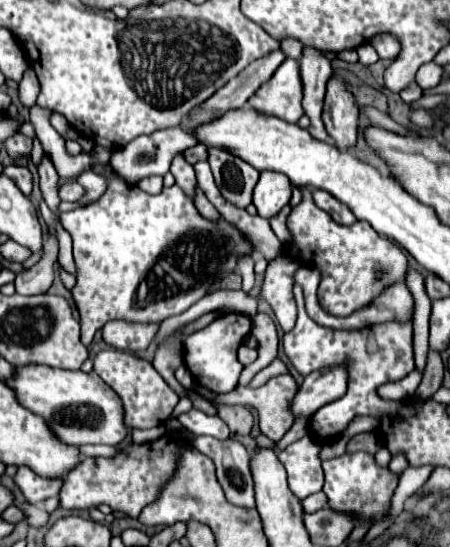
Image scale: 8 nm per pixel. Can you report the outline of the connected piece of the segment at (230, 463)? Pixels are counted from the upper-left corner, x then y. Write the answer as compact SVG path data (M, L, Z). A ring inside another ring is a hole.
M195 437L191 439L191 445L215 463L217 479L233 505L255 507L249 453L237 439L219 441L211 437Z

